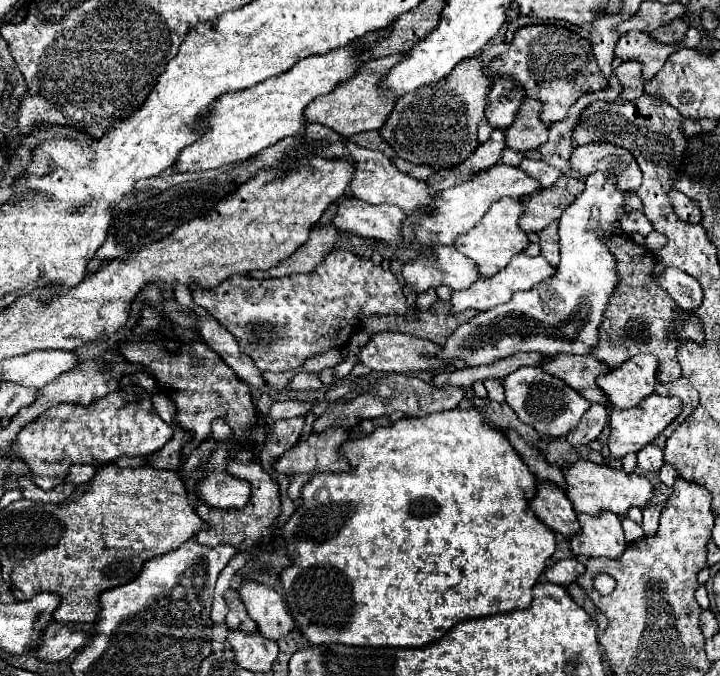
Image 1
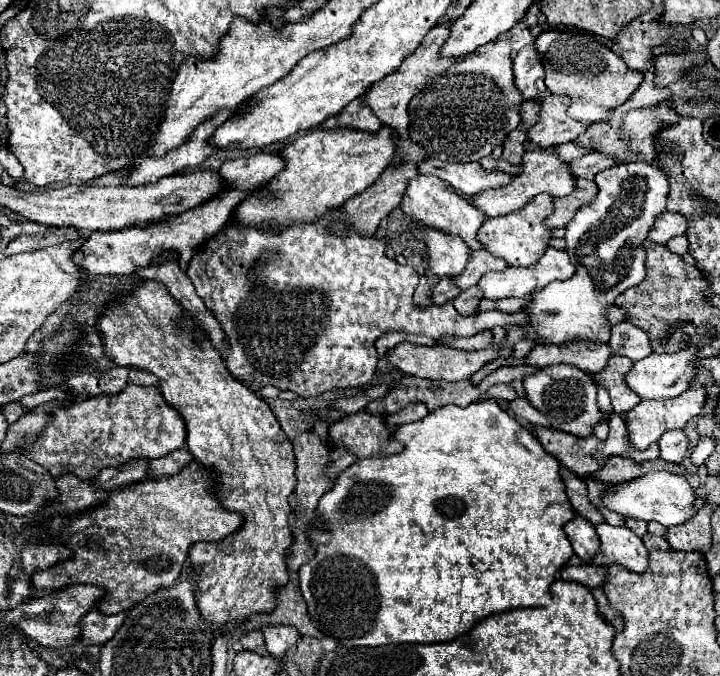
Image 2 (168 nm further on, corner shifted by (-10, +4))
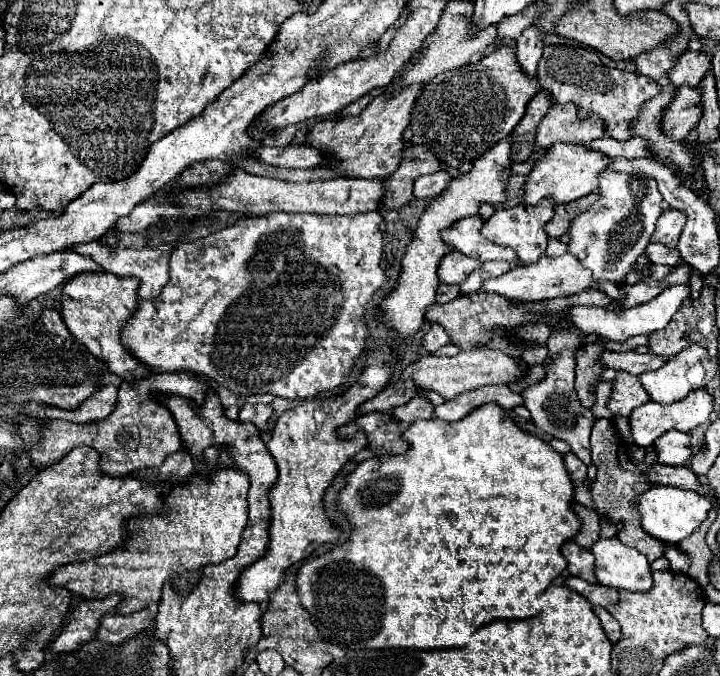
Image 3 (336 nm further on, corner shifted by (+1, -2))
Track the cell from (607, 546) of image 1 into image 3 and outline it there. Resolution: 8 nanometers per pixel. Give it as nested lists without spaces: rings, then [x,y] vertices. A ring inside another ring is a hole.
[[[617,537],[597,539],[591,553],[595,555],[595,575],[599,583],[629,591],[651,589],[649,561],[637,549],[625,547]]]

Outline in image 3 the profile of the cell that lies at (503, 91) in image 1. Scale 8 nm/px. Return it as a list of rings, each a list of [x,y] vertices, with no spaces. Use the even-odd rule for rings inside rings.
[[[527,27],[517,39],[517,47],[515,47],[517,63],[527,77],[535,77],[537,63],[543,53],[543,45],[545,43],[541,41],[541,33],[535,27]]]

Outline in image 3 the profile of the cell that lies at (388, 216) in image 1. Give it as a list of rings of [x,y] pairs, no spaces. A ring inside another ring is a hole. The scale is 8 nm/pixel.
[[[451,251],[447,253],[443,259],[441,259],[441,265],[439,265],[439,281],[441,283],[449,283],[449,285],[461,285],[461,281],[465,281],[465,277],[477,269],[477,265],[481,265],[477,259],[471,259],[471,257],[465,257],[463,253],[457,253],[457,251]]]

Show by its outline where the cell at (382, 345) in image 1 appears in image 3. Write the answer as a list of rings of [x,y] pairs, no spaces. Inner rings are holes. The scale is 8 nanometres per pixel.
[[[471,349],[471,351],[461,351],[455,357],[433,357],[433,355],[421,357],[403,369],[401,381],[411,379],[417,387],[431,389],[445,399],[453,399],[461,393],[467,393],[467,391],[483,387],[483,385],[509,385],[511,381],[519,379],[521,375],[523,373],[519,371],[517,359],[505,355],[503,351]]]

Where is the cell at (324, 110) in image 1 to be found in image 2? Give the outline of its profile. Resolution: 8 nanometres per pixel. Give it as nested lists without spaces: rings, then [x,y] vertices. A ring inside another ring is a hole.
[[[448,21],[448,23],[438,23],[438,25],[424,37],[424,41],[420,43],[420,47],[418,47],[410,57],[404,59],[404,63],[400,65],[398,71],[390,73],[390,75],[386,75],[384,79],[380,79],[378,83],[374,83],[374,87],[368,89],[368,93],[366,93],[366,105],[368,105],[372,111],[376,111],[376,117],[378,117],[382,123],[394,127],[402,139],[408,139],[408,123],[410,123],[410,119],[408,119],[408,103],[410,103],[410,99],[412,99],[416,93],[420,93],[420,89],[422,89],[432,77],[440,75],[446,67],[450,67],[452,63],[458,61],[458,59],[440,59],[440,47],[444,45],[444,39],[448,39],[448,31],[450,31],[450,29],[452,29],[452,21]]]

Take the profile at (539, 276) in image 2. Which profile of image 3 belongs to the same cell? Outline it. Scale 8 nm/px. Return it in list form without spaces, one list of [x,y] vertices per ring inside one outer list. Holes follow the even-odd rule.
[[[565,253],[561,257],[543,255],[539,259],[539,263],[521,265],[521,267],[515,267],[511,271],[507,271],[505,275],[501,275],[497,279],[487,279],[483,283],[483,291],[499,293],[499,295],[503,295],[505,299],[511,299],[511,301],[545,301],[545,299],[553,299],[553,297],[567,297],[567,295],[581,293],[589,285],[597,287],[597,289],[603,289],[611,299],[621,299],[623,297],[619,285],[613,285],[611,281],[595,283],[593,277],[591,277],[591,271],[581,267],[581,263],[569,253]]]

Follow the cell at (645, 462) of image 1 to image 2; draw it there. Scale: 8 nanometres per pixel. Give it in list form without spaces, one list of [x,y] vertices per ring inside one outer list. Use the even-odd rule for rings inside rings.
[[[682,429],[668,431],[662,435],[658,445],[660,445],[660,457],[662,459],[666,459],[670,463],[682,463],[684,455],[688,451],[688,437]]]

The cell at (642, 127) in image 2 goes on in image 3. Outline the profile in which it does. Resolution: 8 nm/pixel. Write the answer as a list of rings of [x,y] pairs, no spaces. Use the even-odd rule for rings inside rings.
[[[679,87],[673,101],[661,115],[661,129],[673,141],[683,141],[687,133],[699,123],[701,95],[693,87]]]

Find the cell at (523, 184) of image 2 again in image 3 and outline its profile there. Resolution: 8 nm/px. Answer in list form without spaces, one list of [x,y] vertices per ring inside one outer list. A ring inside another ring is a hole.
[[[553,145],[537,157],[531,173],[525,181],[525,193],[521,195],[525,205],[537,205],[543,197],[551,197],[555,203],[569,203],[583,195],[597,191],[597,175],[605,171],[609,159],[597,151],[589,151],[585,145]]]

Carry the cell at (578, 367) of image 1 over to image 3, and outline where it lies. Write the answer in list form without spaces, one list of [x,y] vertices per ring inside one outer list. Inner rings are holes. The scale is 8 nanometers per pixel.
[[[619,371],[613,379],[613,389],[609,395],[609,411],[615,417],[629,417],[629,413],[647,403],[649,397],[645,397],[645,391],[641,389],[641,383],[635,375],[629,375],[625,371]]]

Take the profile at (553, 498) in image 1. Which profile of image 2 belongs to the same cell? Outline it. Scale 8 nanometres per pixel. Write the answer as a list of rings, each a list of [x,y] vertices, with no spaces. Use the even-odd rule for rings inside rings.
[[[576,515],[570,523],[566,523],[564,531],[566,531],[576,555],[584,563],[592,563],[592,555],[596,555],[596,551],[600,551],[600,539],[596,535],[594,525],[588,519]]]

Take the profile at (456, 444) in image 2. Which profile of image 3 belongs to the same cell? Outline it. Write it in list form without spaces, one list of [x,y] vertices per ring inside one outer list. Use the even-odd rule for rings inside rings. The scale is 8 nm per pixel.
[[[493,403],[473,409],[467,417],[459,421],[427,419],[415,421],[403,433],[409,441],[409,451],[405,455],[383,455],[371,457],[359,463],[345,481],[345,487],[337,495],[337,511],[345,513],[351,523],[351,535],[345,543],[333,547],[329,553],[315,561],[305,563],[297,573],[297,595],[301,605],[311,613],[317,633],[343,649],[447,649],[463,647],[469,637],[483,625],[495,619],[527,619],[541,611],[541,595],[549,583],[567,567],[561,555],[561,545],[577,533],[577,519],[573,517],[569,505],[573,501],[573,485],[565,471],[563,457],[553,451],[545,441],[535,435],[521,431],[513,419]]]

